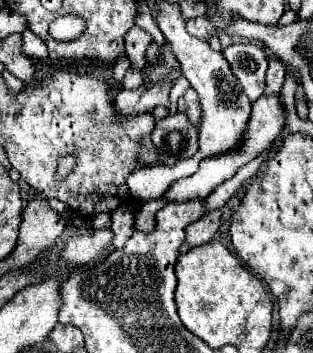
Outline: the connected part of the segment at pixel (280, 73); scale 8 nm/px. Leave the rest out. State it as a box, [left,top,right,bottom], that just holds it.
[265,56,285,94]

